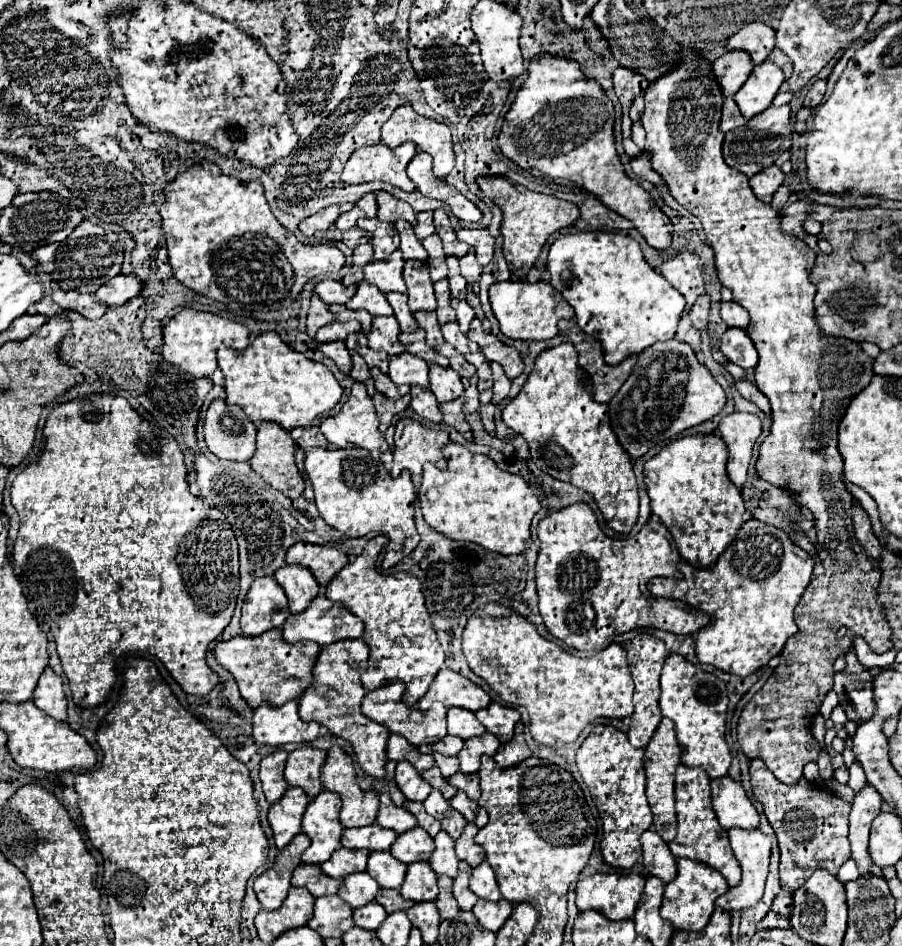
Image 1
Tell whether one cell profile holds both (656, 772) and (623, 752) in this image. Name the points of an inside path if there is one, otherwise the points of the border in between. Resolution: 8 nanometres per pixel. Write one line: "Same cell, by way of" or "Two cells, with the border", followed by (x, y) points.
Two cells, with the border (644, 749), (643, 764), (646, 774), (646, 795), (649, 804), (651, 805), (651, 812), (653, 813), (653, 821), (651, 828)

